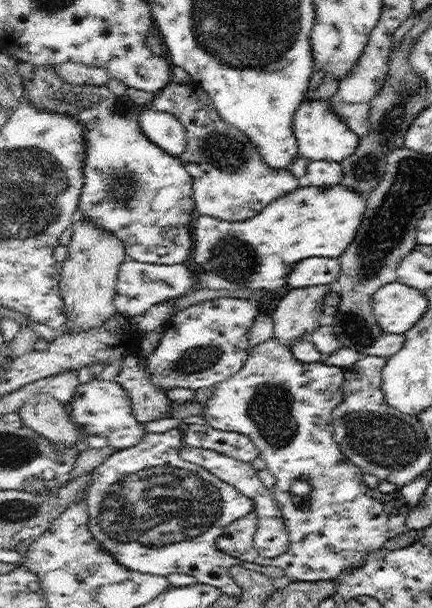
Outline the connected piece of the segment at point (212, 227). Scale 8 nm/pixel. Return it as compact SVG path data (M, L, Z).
M305 183L303 186L300 192L296 190L294 194L278 198L278 202L266 206L266 210L258 214L258 218L250 218L246 222L226 222L208 214L200 216L198 222L195 222L195 254L191 263L192 269L199 278L197 289L250 288L271 292L272 297L278 288L289 284L290 273L300 260L310 257L340 258L345 253L344 250L353 244L358 228L361 228L360 222L367 210L366 199L357 190L348 188L342 183L336 186L314 186Z

